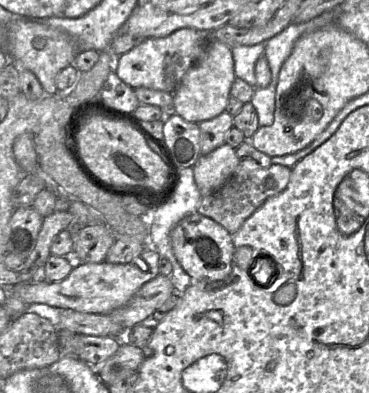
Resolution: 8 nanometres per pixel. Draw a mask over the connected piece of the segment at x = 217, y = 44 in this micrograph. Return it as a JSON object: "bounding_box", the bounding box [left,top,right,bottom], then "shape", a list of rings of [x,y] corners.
{"bounding_box":[173,39,236,124],"shape":[[[211,39],[200,59],[188,70],[173,93],[175,112],[188,122],[199,124],[210,120],[225,111],[230,98],[231,86],[236,79],[232,49],[219,40]]]}

